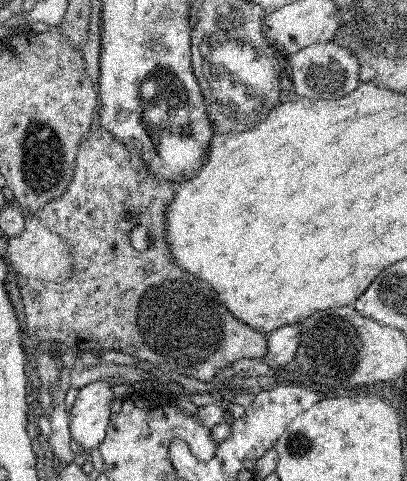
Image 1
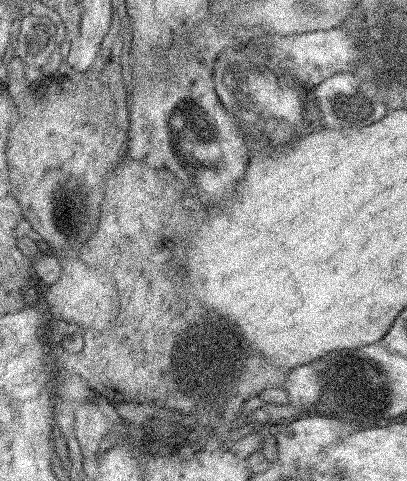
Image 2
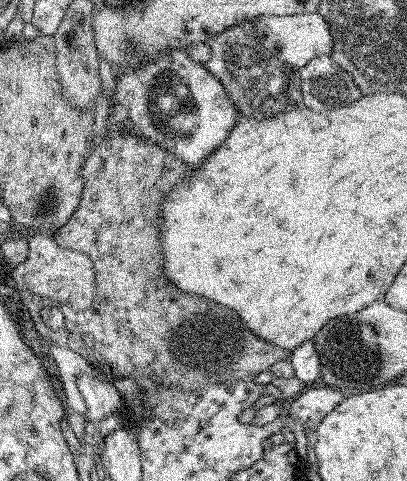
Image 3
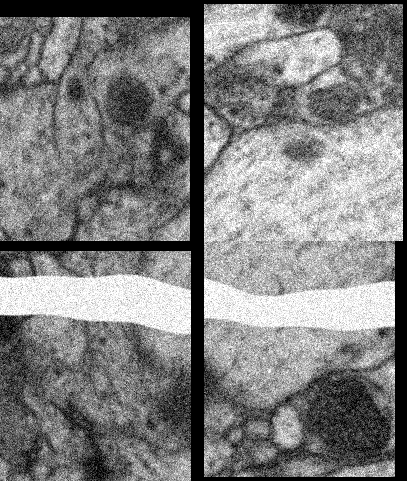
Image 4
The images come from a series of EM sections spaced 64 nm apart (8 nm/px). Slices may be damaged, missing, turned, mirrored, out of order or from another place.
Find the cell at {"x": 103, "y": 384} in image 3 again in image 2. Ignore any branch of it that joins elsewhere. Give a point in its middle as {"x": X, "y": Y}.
{"x": 92, "y": 425}

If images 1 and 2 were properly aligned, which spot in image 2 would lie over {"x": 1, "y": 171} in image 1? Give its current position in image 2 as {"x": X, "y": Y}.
{"x": 34, "y": 226}

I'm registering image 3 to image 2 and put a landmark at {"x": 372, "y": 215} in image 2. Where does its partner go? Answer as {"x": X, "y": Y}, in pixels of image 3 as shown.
{"x": 360, "y": 183}

